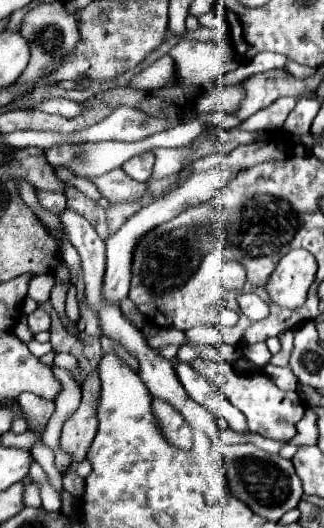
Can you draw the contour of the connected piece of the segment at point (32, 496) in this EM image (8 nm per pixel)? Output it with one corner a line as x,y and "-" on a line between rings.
31,482
31,484
27,484
27,488
25,488
25,492
23,492
23,502
25,502
25,506
31,506
31,508
35,508
35,506
41,506
41,490
39,490
41,486
37,484
37,482

